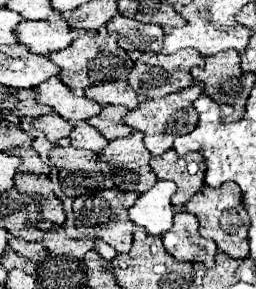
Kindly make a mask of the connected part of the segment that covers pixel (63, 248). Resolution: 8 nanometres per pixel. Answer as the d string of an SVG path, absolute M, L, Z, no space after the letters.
M42 221L40 229L46 231L46 235L42 239L46 251L50 251L54 255L72 255L76 259L82 259L84 253L90 251L88 247L94 247L94 241L88 241L88 239L70 239L60 225Z

